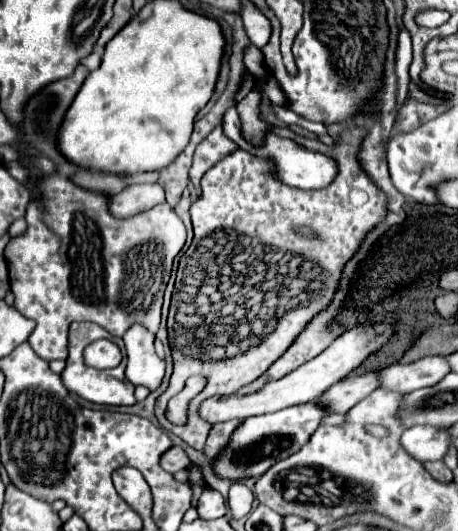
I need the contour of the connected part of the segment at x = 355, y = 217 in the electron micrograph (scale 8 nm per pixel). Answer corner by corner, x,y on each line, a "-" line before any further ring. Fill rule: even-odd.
251,90
237,104
237,112
243,122
243,136
249,142
261,144
265,130
273,128
277,136
295,140
307,150
331,156
337,162
337,176
327,188
321,188
321,190
291,188
276,178
274,165
270,160
258,158
241,149
223,158
217,166
213,166
203,176
201,180
203,194
191,206
191,222
193,222
195,238
189,250
179,260
175,296
171,298
169,320
167,320
169,344
171,344
171,356
173,356
173,376
171,376
169,388
157,398
157,404
155,404
155,416
159,424
167,432
177,434
197,450
203,448
203,442
211,428
211,424
201,420
197,414
199,402
215,394
235,394
241,386
259,378
259,374
263,374
263,370
267,370
267,366
271,366
271,362
275,362
275,358
279,358
279,354
287,350
287,346
291,344
291,338
295,338
295,334
303,328
303,322
307,322
307,318
311,318
315,310
321,310
323,306
327,306
327,302
331,302
345,260
351,258
351,254
357,250
363,234
367,234
371,226
375,226
385,218
385,196
359,168
359,162
355,158
355,152
363,136
361,130
347,132
339,144
329,148
321,142
297,136
289,128
277,128
277,126
269,126
267,122
261,122
259,100
261,96
-
249,128
253,128
255,138
249,138
247,134
-
299,228
309,228
313,236
299,234
-
195,374
207,378
207,384
203,392
199,392
189,402
187,422
183,426
175,426
165,418
167,402
175,394
179,394
185,386
185,380

